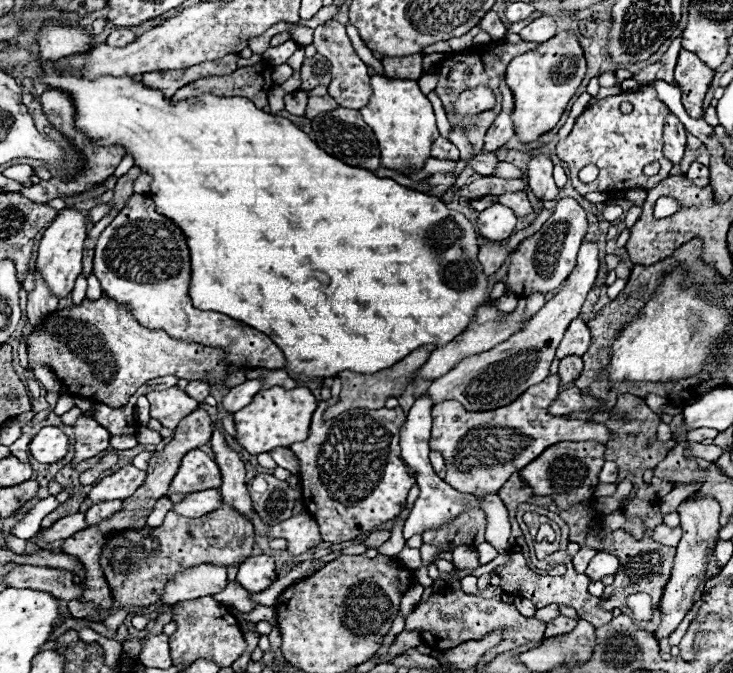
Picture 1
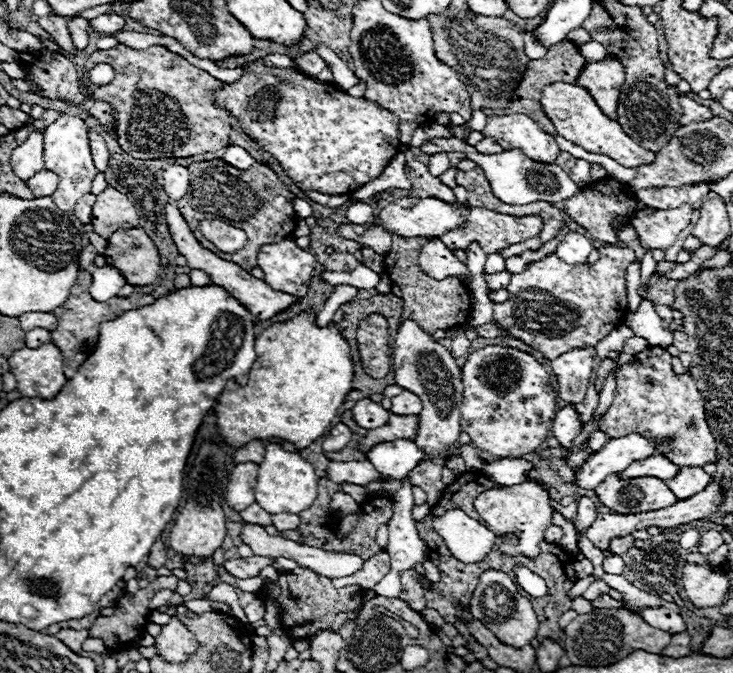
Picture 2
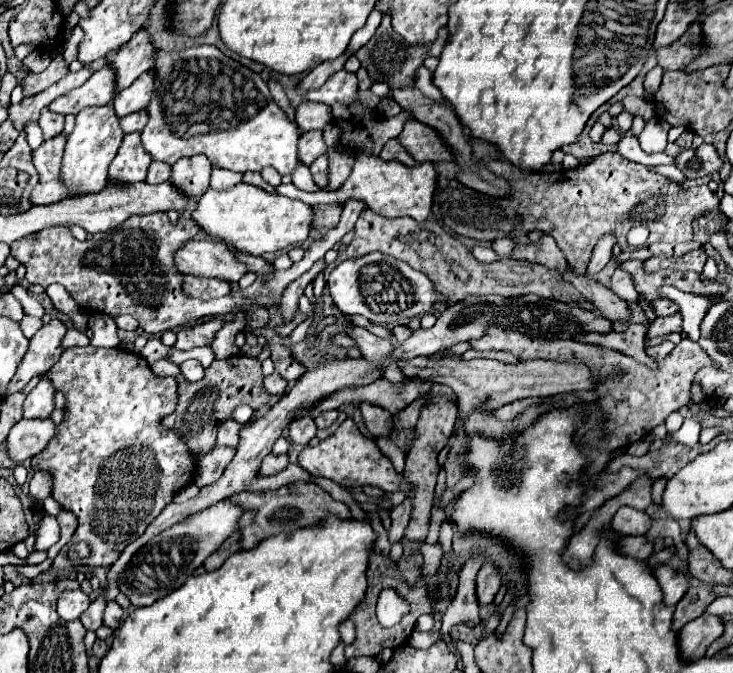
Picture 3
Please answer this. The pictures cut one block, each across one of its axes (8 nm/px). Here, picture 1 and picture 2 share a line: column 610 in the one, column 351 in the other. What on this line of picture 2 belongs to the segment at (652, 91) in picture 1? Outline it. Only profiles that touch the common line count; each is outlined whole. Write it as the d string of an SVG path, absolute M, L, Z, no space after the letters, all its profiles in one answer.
M262 58L244 64L242 70L244 70L244 74L242 74L242 78L240 78L238 82L232 82L232 84L222 82L222 86L214 92L214 96L216 96L216 102L214 102L214 104L216 104L218 108L228 110L228 112L238 120L238 126L240 126L254 142L258 142L260 150L272 154L272 156L280 162L280 166L282 166L282 170L286 172L286 176L288 176L290 180L294 180L294 184L296 184L298 188L302 188L302 190L316 190L316 192L322 192L322 194L350 194L350 192L354 192L356 188L360 188L360 186L364 186L366 182L370 182L372 178L380 176L382 170L386 168L386 164L398 154L398 150L400 150L400 140L398 140L398 138L400 138L400 128L398 128L400 120L398 120L396 114L384 110L378 102L370 102L370 100L366 100L366 98L352 98L352 96L348 96L342 88L338 88L334 82L326 82L326 84L324 84L324 82L318 82L318 80L310 78L308 74L302 74L302 72L298 72L298 70L292 70L292 68L266 66Z

